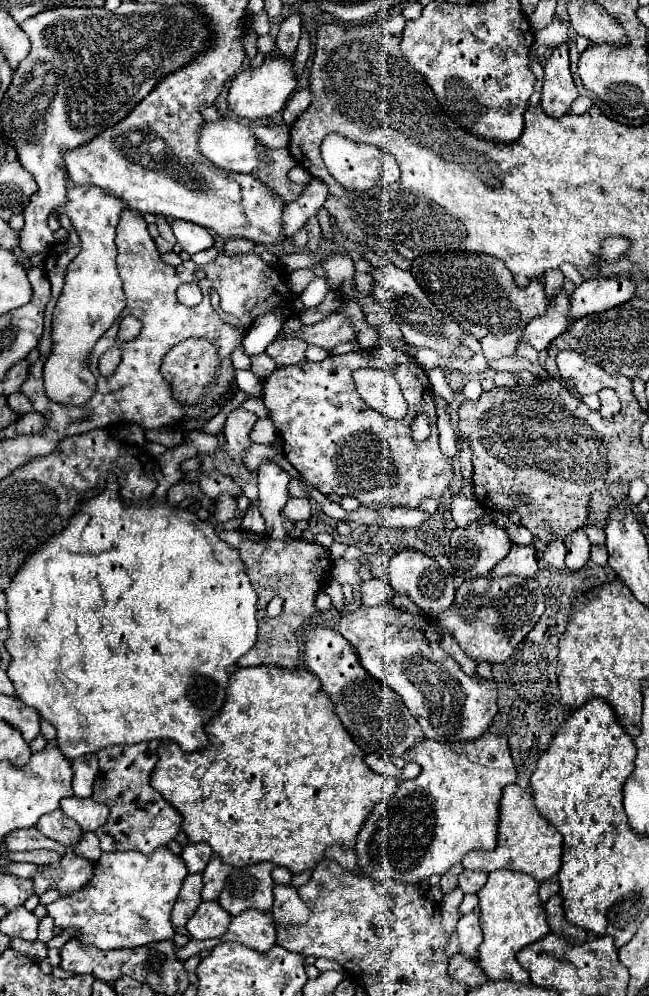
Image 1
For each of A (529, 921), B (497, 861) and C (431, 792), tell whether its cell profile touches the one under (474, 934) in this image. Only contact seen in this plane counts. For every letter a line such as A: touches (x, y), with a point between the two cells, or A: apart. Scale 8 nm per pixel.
A: touches (482, 936)
B: apart
C: apart

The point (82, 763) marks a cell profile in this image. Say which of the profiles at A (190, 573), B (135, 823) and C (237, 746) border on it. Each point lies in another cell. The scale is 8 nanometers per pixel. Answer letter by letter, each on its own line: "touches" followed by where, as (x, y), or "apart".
A: touches (83, 755)
B: touches (97, 773)
C: apart

